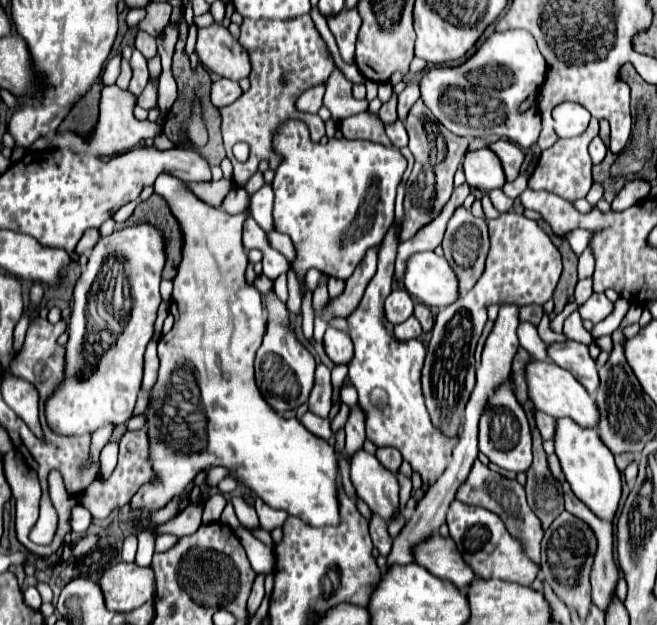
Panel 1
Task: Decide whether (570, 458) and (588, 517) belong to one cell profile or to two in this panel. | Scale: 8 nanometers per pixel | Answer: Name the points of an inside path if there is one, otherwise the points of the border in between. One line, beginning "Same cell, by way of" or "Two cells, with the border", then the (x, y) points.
Two cells, with the border (555, 454), (573, 495), (576, 495), (576, 498), (588, 506), (596, 516), (612, 523)

